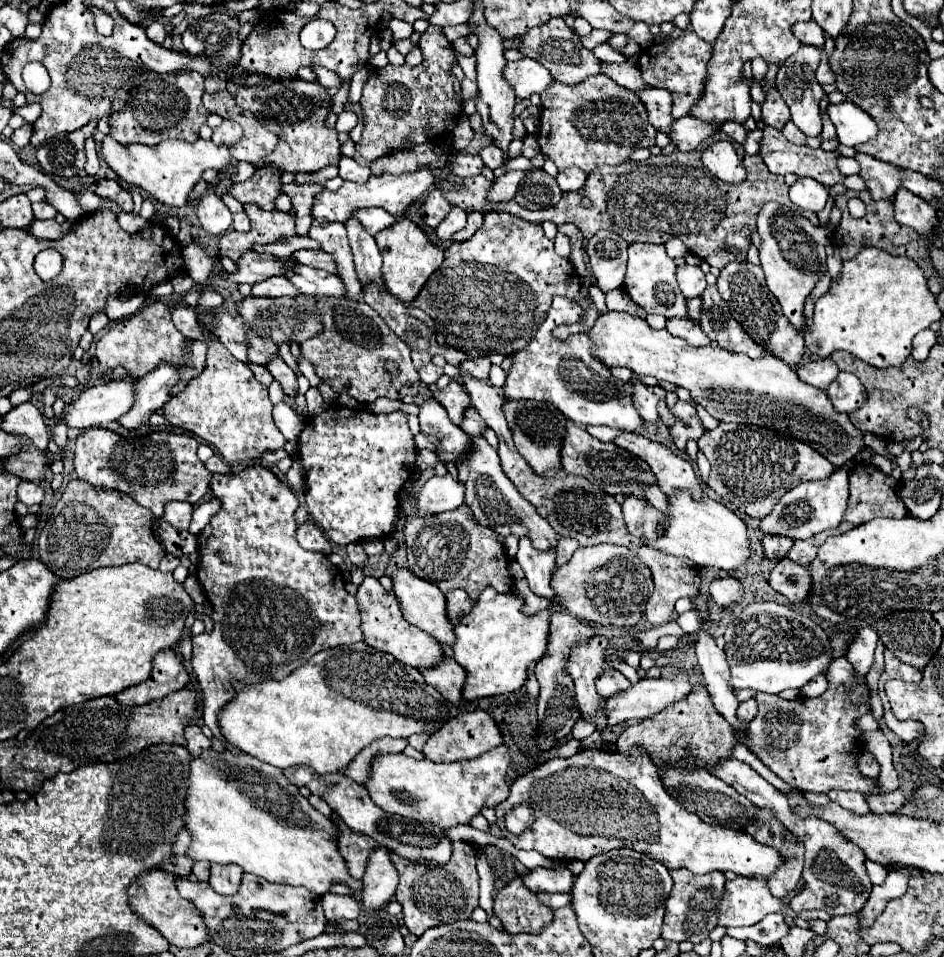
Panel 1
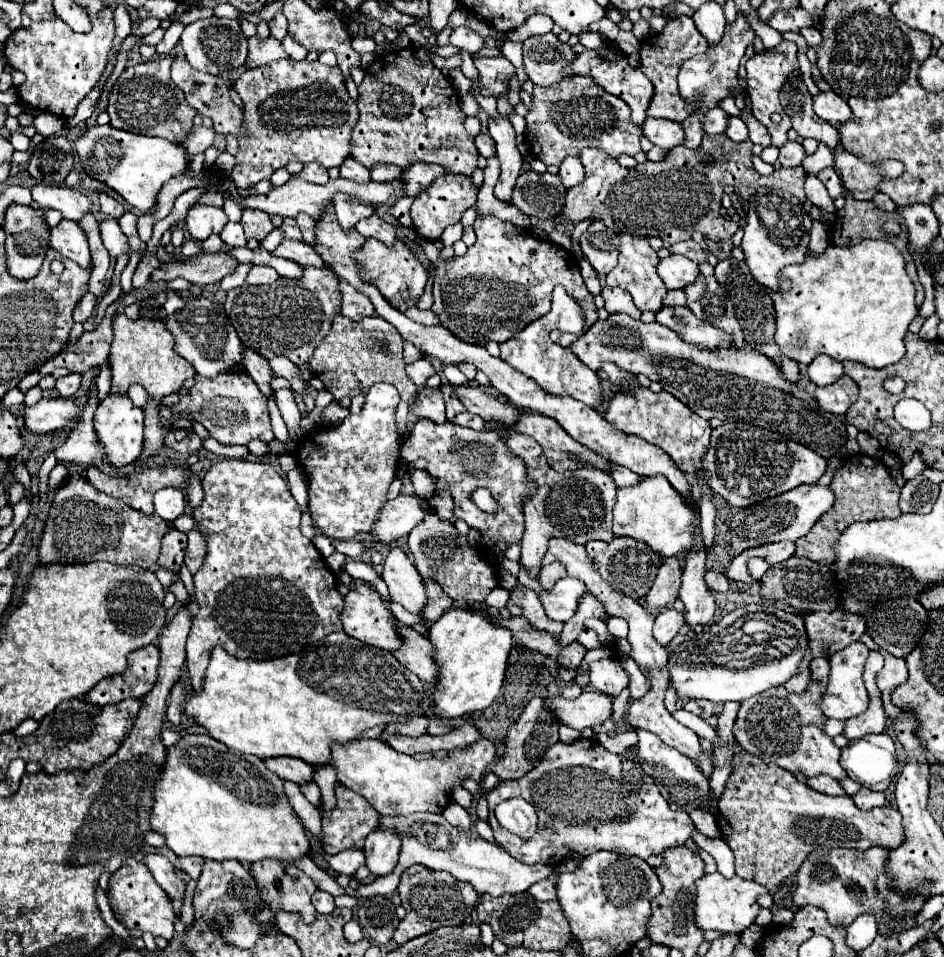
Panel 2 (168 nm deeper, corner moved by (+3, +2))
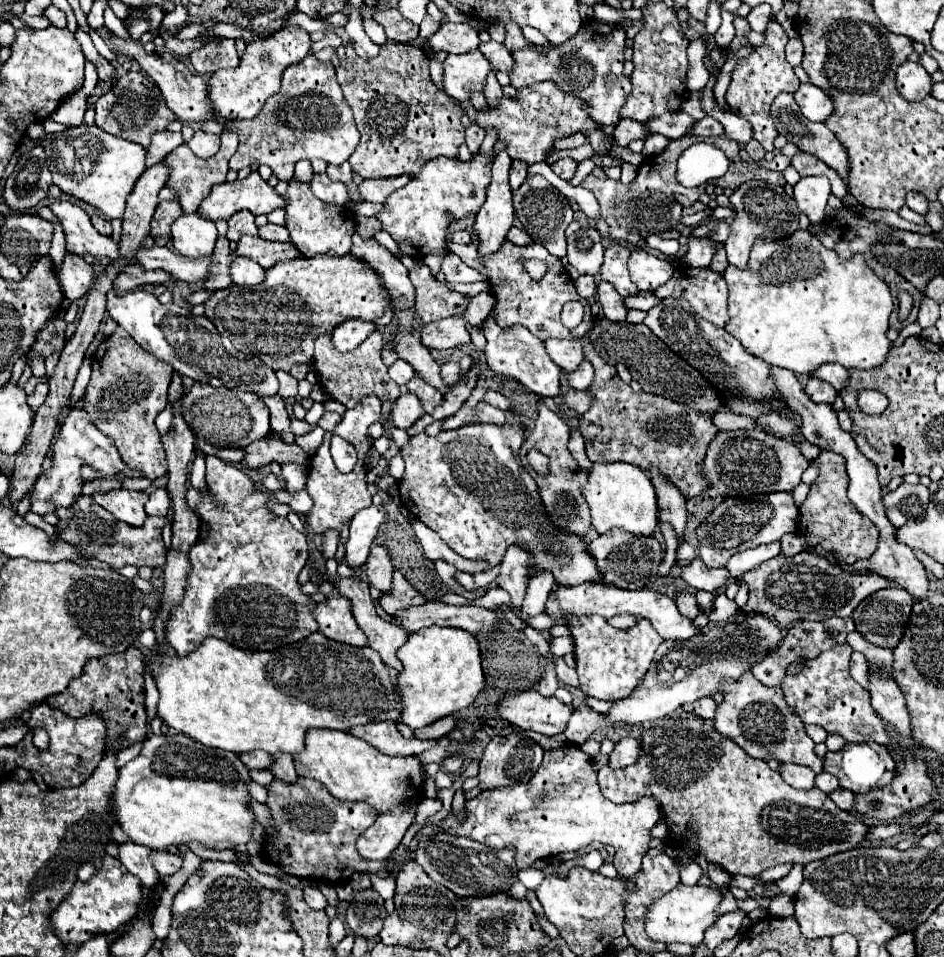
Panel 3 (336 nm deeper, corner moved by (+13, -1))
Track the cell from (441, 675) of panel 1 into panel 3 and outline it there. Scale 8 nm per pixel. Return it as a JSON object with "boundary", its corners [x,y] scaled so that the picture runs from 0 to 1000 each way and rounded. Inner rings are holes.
{"boundary":[[[341,596],[341,598],[333,598],[333,604],[337,604],[337,606],[339,606],[339,604],[341,604],[341,606],[347,606],[350,610],[354,610],[354,614],[358,617],[358,621],[360,621],[360,623],[364,623],[364,625],[369,625],[369,627],[371,627],[375,648],[377,648],[379,656],[381,656],[381,658],[390,665],[390,675],[392,675],[396,681],[400,681],[400,685],[405,688],[405,692],[407,692],[411,698],[426,700],[424,690],[419,688],[419,681],[422,681],[422,677],[424,677],[424,675],[432,669],[432,662],[430,662],[430,660],[426,660],[426,656],[424,656],[424,654],[417,654],[417,652],[413,652],[413,650],[405,648],[405,646],[398,642],[396,627],[394,627],[394,623],[392,623],[392,619],[390,619],[390,610],[388,610],[388,608],[383,608],[383,606],[379,606],[379,604],[360,604],[360,602],[350,604],[345,596]]]}

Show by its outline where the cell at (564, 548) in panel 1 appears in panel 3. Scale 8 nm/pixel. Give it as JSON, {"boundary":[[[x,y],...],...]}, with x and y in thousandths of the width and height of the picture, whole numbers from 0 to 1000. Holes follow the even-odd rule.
{"boundary":[[[570,598],[568,602],[561,604],[559,617],[557,617],[557,623],[555,623],[555,629],[551,635],[551,648],[557,650],[576,639],[576,631],[578,631],[578,625],[581,625],[585,612],[587,612],[587,604],[578,598]]]}

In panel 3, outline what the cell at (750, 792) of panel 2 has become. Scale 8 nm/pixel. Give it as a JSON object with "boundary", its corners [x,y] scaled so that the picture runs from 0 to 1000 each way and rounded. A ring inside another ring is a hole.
{"boundary":[[[733,746],[722,750],[706,750],[701,757],[691,757],[680,765],[678,790],[674,798],[646,805],[644,798],[633,807],[633,819],[638,830],[650,840],[674,838],[676,834],[691,832],[699,840],[699,861],[706,863],[706,882],[722,888],[733,882],[731,869],[737,861],[737,892],[744,892],[750,901],[763,905],[771,913],[803,915],[822,903],[856,903],[875,894],[907,886],[917,871],[917,863],[900,848],[890,846],[879,838],[879,832],[867,823],[843,825],[835,821],[822,805],[816,805],[809,794],[792,790],[782,777],[765,769],[756,761],[756,752],[746,752]]]}

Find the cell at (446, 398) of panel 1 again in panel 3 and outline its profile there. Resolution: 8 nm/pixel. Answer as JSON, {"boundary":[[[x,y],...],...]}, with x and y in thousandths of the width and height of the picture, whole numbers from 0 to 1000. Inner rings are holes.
{"boundary":[[[426,412],[413,426],[413,437],[411,443],[419,445],[419,447],[434,447],[445,435],[449,433],[447,422],[443,420],[443,414],[439,412]]]}

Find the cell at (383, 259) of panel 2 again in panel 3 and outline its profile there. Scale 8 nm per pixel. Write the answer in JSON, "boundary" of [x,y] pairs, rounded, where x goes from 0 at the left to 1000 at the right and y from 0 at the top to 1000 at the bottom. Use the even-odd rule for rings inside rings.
{"boundary":[[[367,265],[362,270],[354,268],[333,268],[314,270],[305,274],[294,274],[282,282],[282,290],[273,299],[250,299],[227,305],[216,316],[216,330],[229,341],[233,349],[246,355],[246,359],[258,370],[273,370],[290,389],[307,389],[311,380],[328,380],[333,374],[333,355],[343,349],[352,349],[356,341],[371,332],[381,332],[394,336],[407,328],[407,320],[413,320],[413,307],[403,299],[403,288],[390,280],[383,272]]]}

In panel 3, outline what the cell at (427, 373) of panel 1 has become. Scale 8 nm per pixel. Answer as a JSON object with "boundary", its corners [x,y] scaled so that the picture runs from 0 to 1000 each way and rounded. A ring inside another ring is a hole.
{"boundary":[[[419,376],[413,385],[411,385],[411,391],[413,395],[419,399],[419,401],[432,401],[436,395],[439,395],[439,385],[428,378],[428,376]]]}

